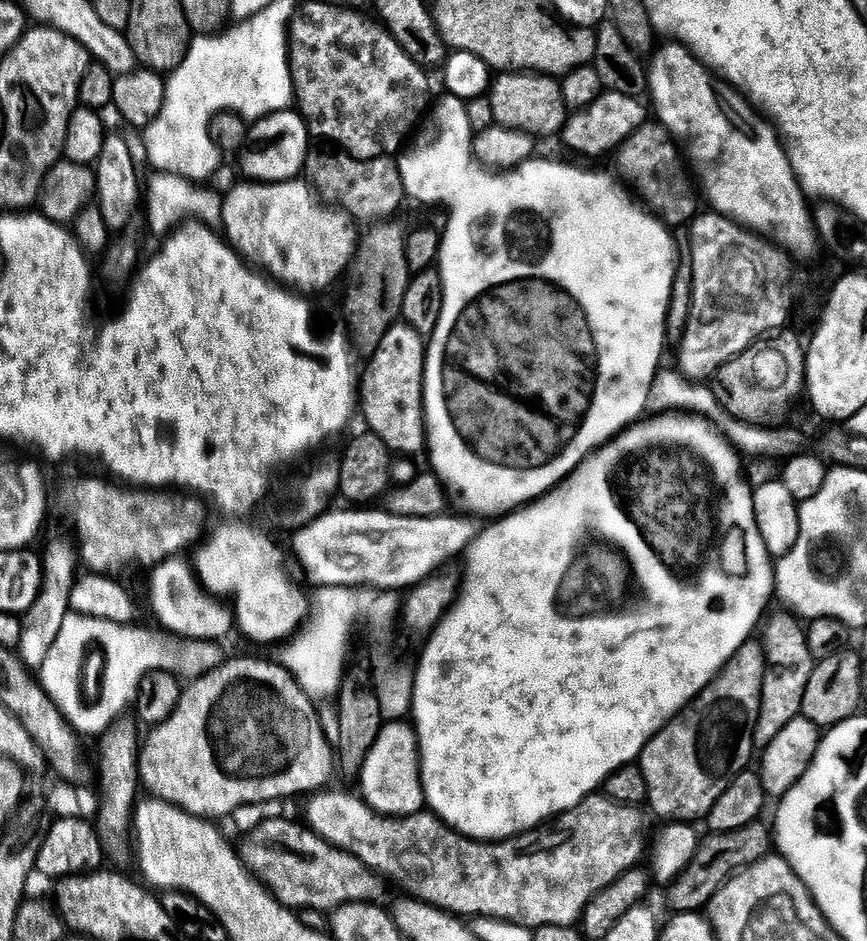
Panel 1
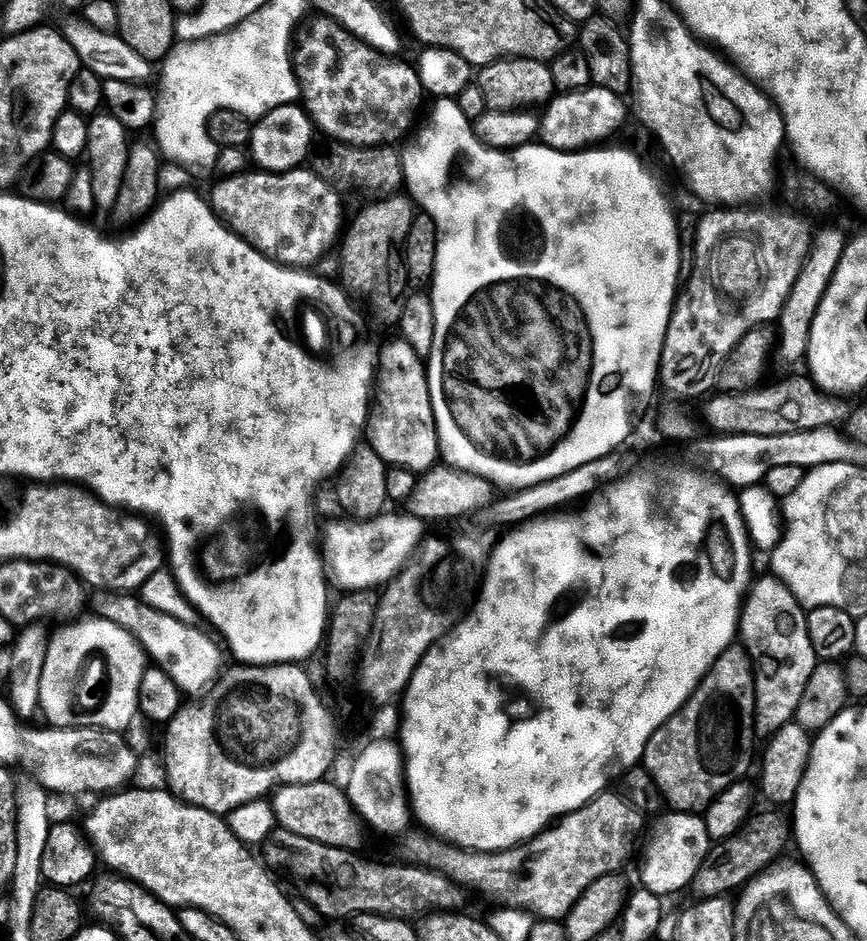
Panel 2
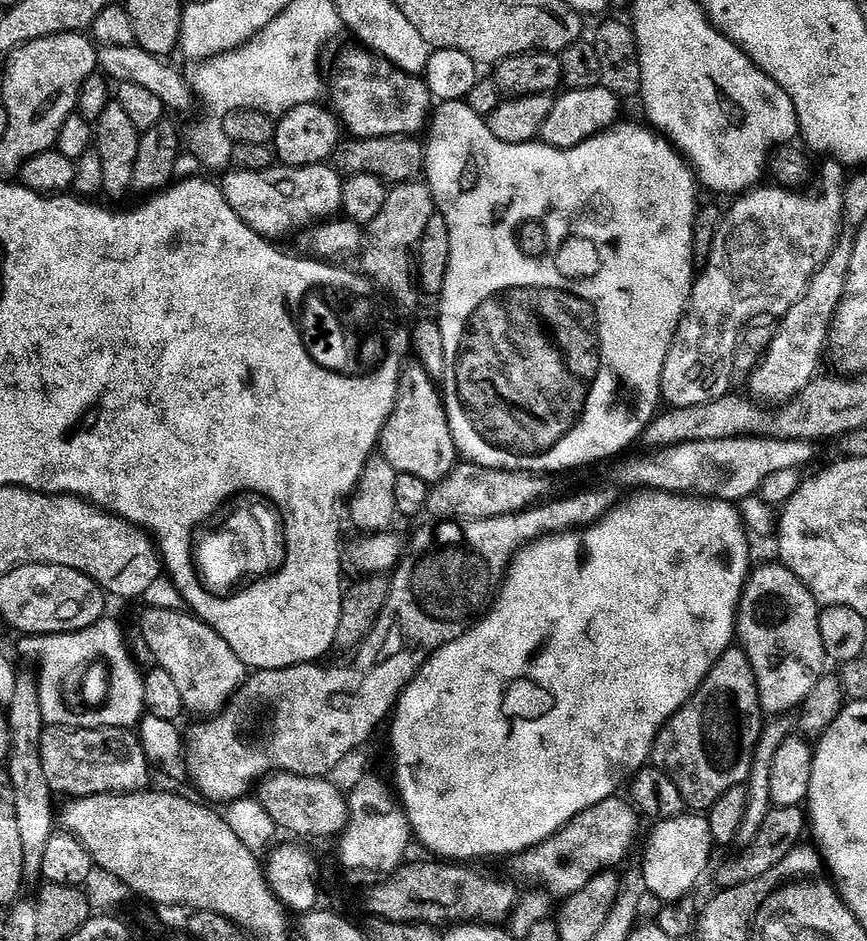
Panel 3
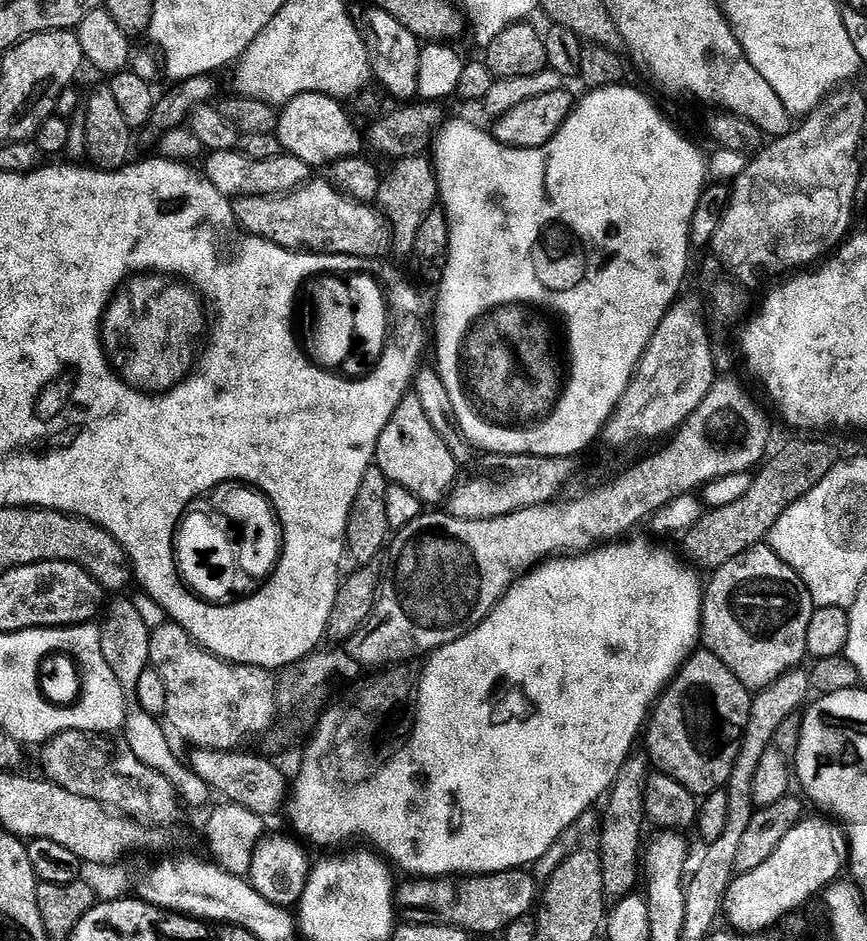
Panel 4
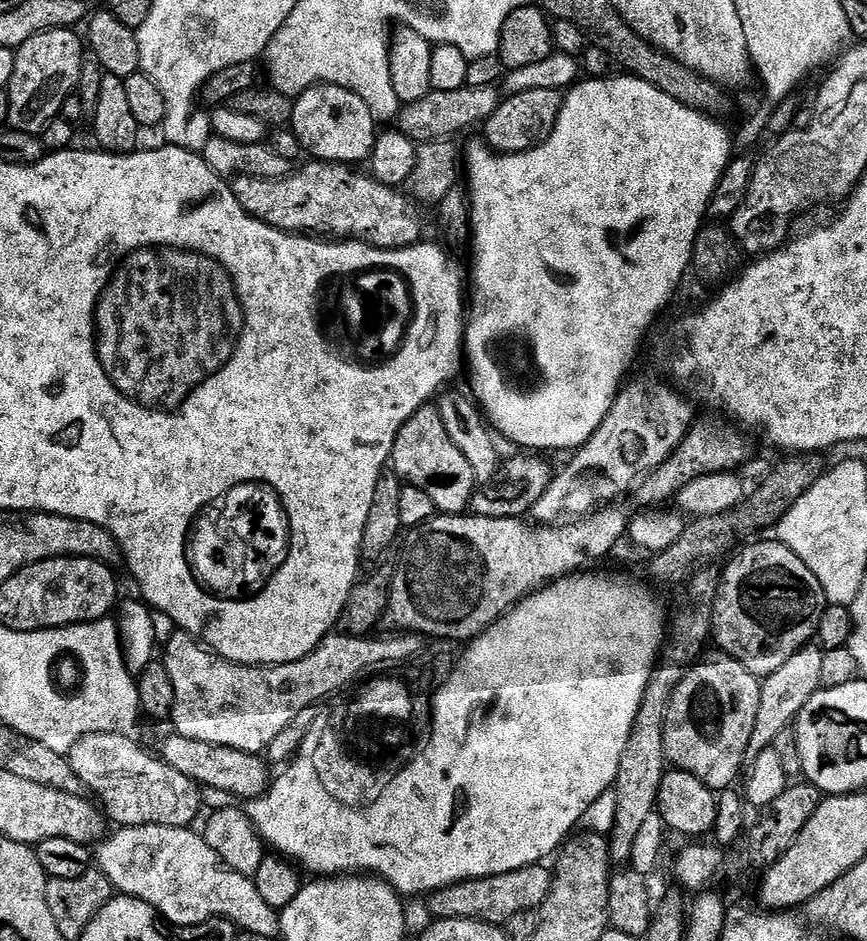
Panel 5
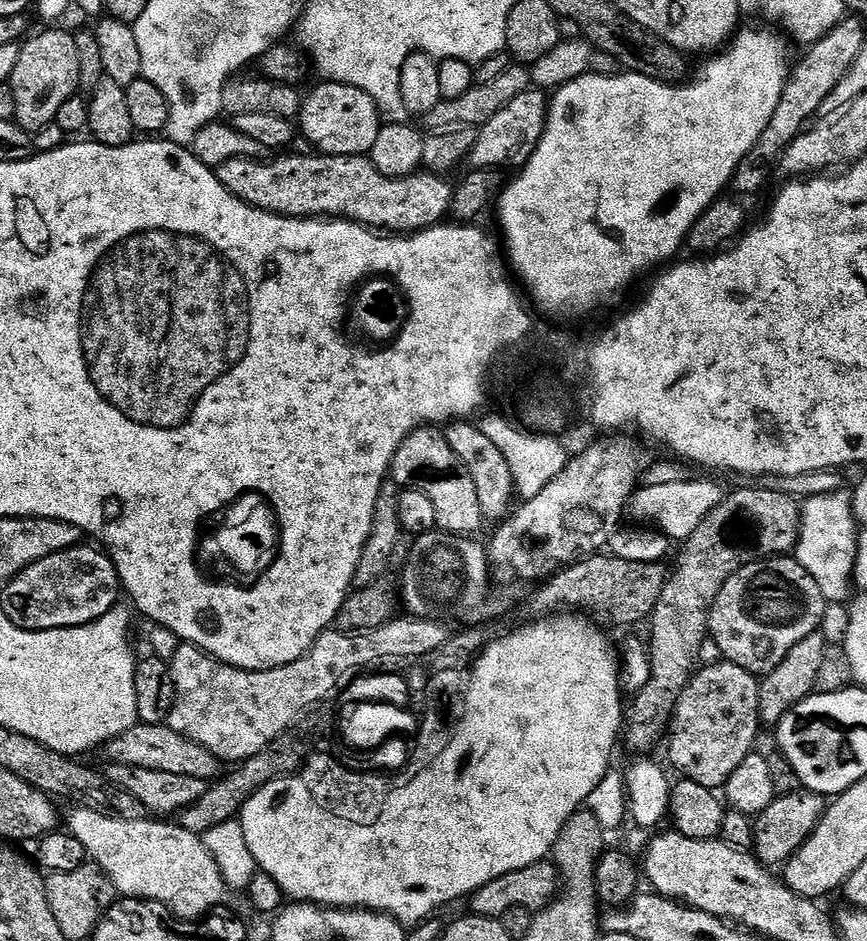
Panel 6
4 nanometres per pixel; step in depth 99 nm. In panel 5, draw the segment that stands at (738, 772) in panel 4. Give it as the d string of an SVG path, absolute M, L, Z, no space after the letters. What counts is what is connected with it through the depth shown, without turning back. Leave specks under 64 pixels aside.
M809 642L797 650L783 666L778 666L774 674L763 677L758 698L758 718L754 718L753 749L773 747L777 743L776 739L787 728L789 731L790 725L802 710L802 706L806 706L806 702L810 702L812 695L820 691L824 653L825 649Z

